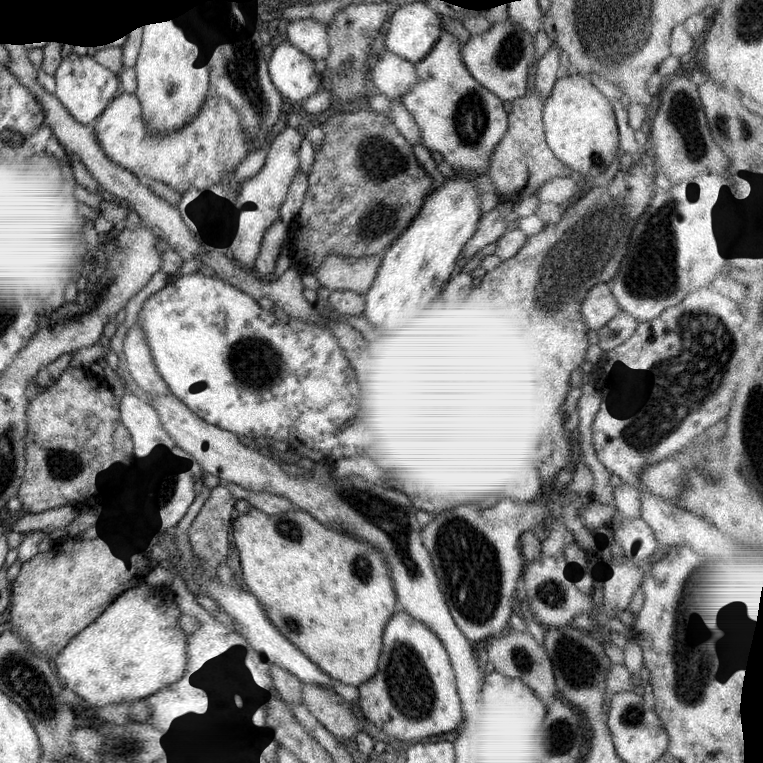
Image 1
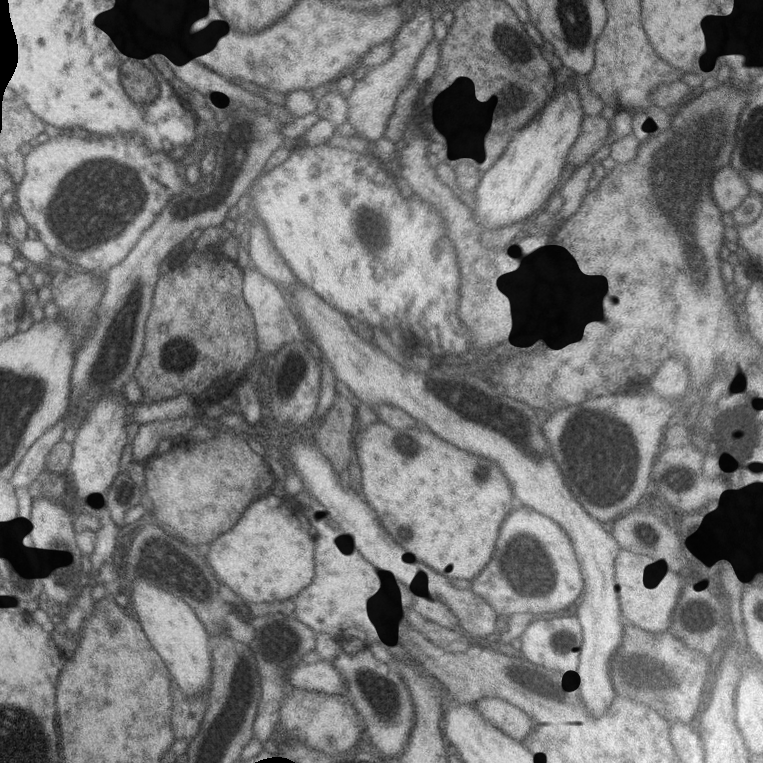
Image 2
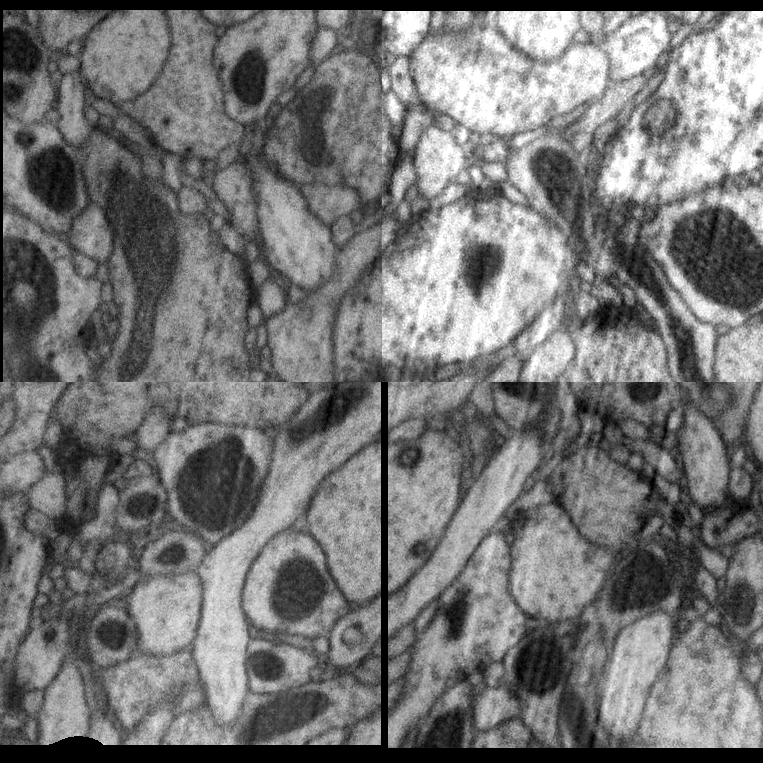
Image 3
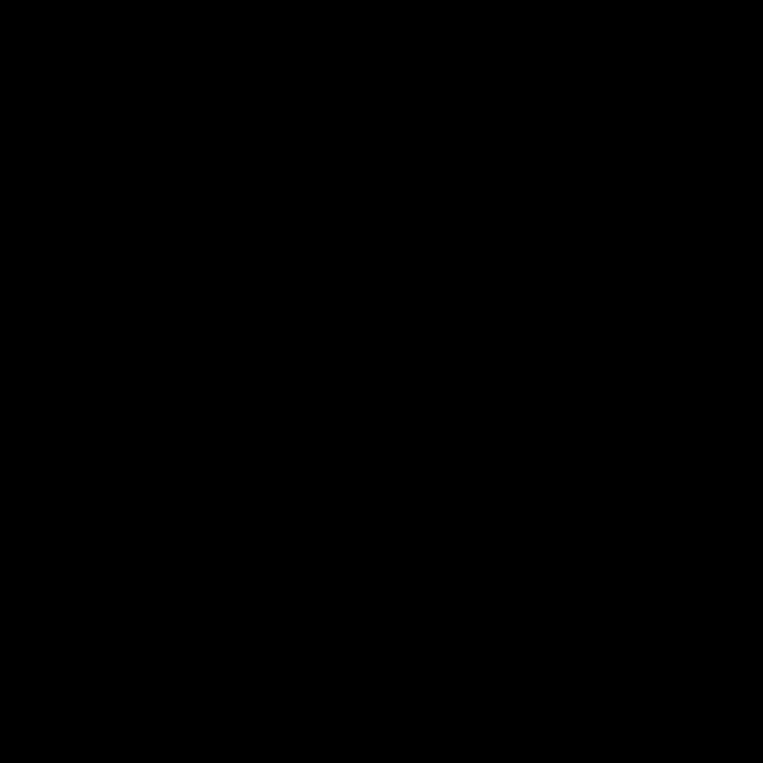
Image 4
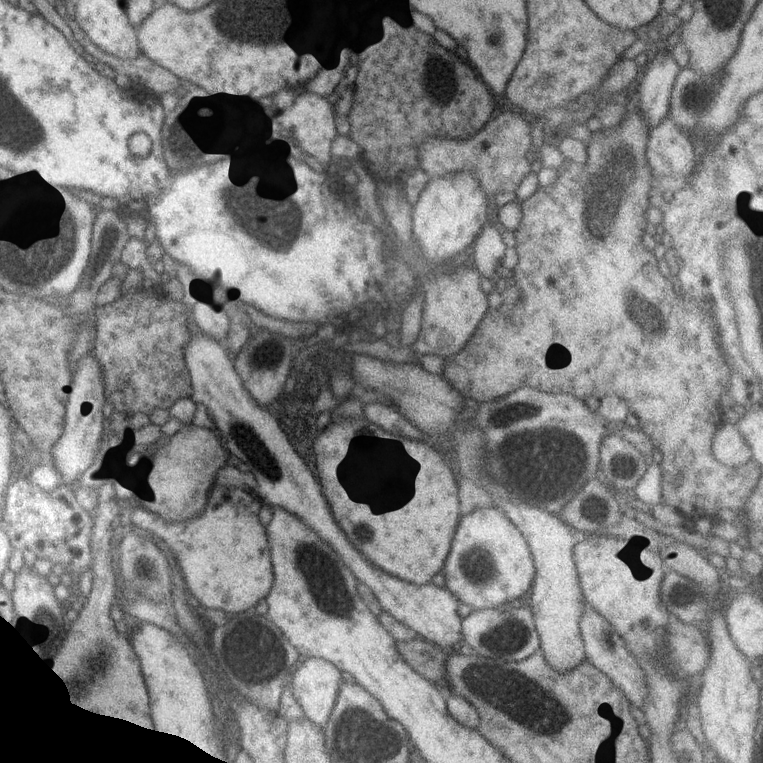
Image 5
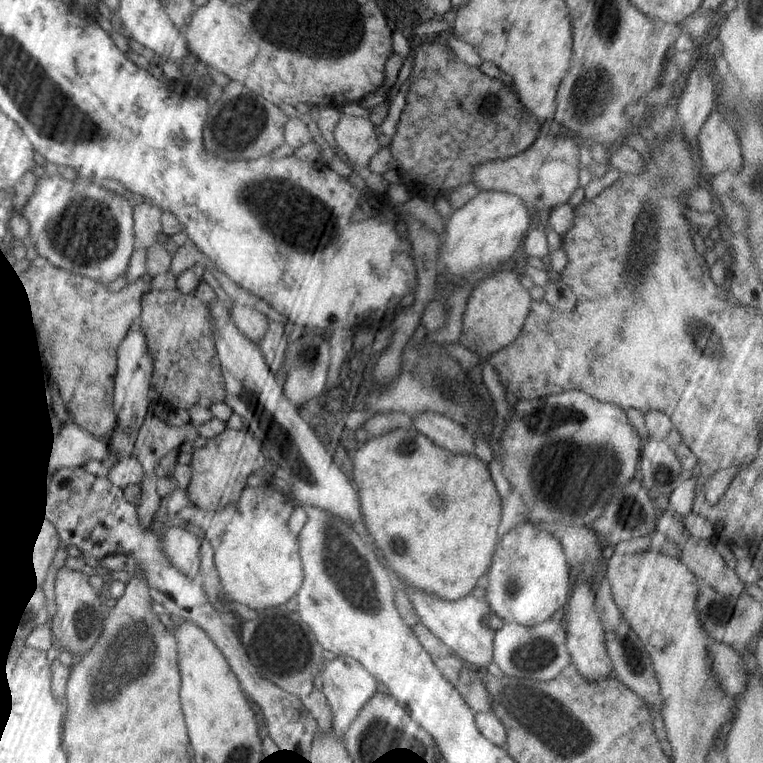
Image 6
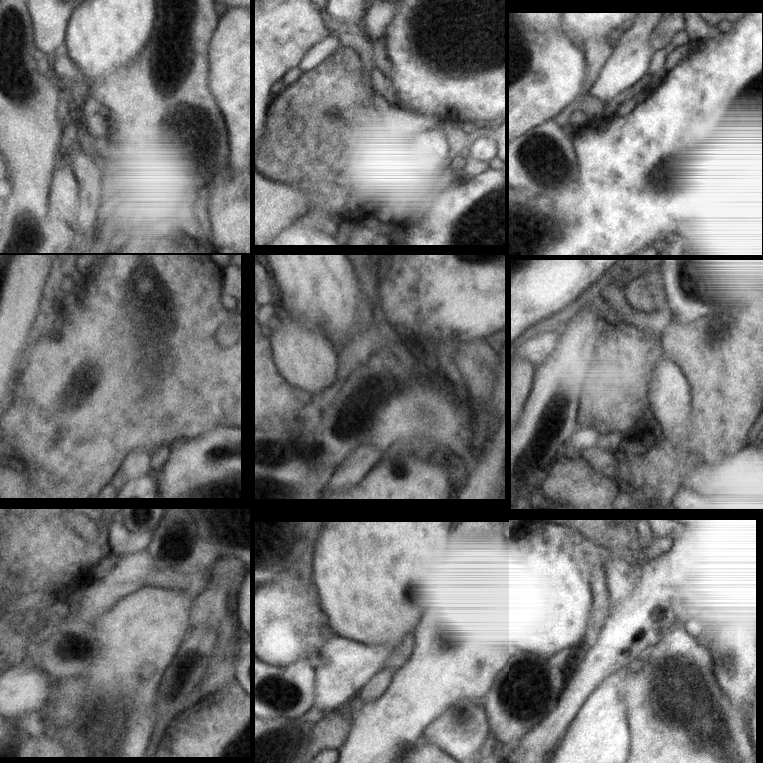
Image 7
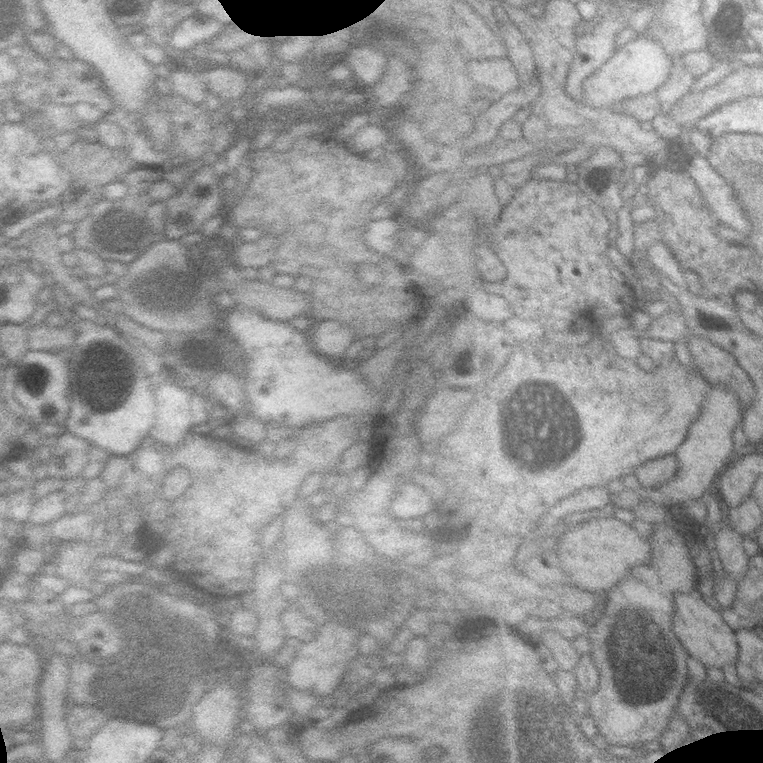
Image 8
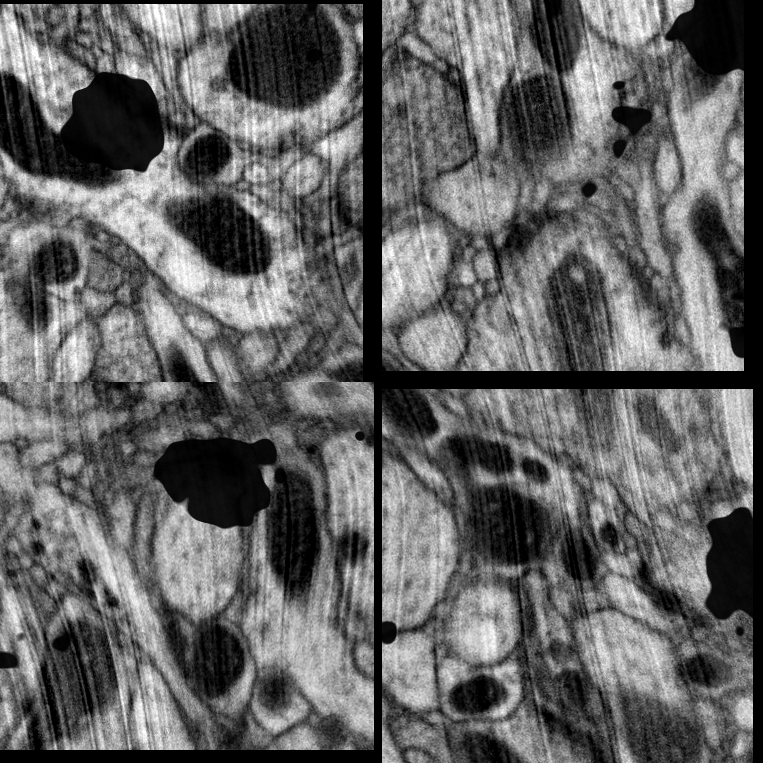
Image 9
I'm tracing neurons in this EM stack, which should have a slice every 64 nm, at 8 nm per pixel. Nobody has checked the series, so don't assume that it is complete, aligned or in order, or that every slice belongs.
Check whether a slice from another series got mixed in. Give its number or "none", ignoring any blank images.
8

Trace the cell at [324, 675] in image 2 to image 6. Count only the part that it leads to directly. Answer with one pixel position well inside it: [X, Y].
[346, 682]

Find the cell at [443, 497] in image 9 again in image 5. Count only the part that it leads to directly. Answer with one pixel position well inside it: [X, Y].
[384, 417]

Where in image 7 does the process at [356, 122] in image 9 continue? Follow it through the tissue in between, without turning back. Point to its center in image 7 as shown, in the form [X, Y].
[398, 122]

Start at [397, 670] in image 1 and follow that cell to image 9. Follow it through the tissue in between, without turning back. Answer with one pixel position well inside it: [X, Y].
[484, 625]

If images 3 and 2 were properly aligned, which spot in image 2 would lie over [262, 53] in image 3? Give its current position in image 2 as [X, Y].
[564, 5]

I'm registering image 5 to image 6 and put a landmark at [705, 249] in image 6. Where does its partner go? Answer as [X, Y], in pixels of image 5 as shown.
[655, 238]

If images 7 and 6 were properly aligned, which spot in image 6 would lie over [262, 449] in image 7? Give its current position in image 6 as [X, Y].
[545, 414]

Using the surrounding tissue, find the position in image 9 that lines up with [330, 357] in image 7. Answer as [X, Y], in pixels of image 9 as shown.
[405, 337]

